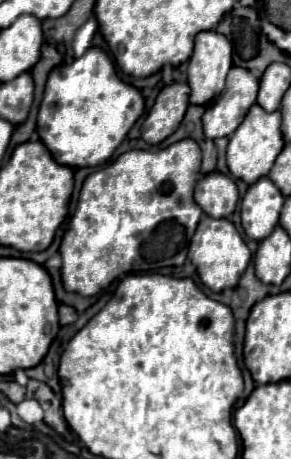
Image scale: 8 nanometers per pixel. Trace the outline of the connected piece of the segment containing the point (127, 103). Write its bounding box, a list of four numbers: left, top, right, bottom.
[38,47,144,167]

